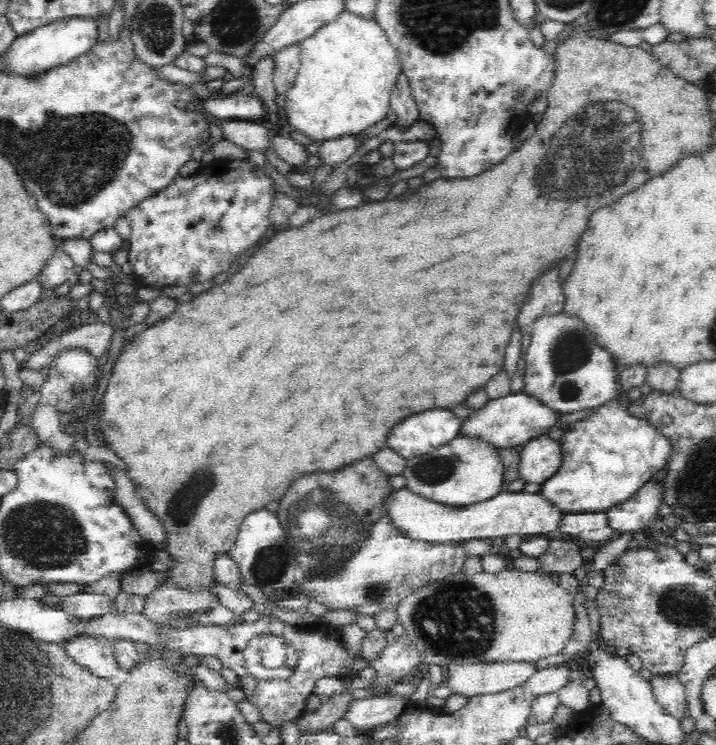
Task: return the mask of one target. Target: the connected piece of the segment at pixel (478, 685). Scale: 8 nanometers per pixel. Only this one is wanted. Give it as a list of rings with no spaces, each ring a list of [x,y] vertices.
[[[485,662],[445,667],[449,687],[465,697],[498,694],[524,686],[538,672],[534,662]]]

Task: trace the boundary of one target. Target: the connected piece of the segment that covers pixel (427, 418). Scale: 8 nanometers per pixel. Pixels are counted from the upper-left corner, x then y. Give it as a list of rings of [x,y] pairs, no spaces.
[[[433,409],[408,416],[394,425],[387,445],[411,459],[442,446],[461,432],[460,418],[450,409]]]

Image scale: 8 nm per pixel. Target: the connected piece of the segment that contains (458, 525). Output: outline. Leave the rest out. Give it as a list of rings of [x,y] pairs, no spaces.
[[[404,487],[394,491],[390,498],[390,514],[389,517],[395,522],[395,525],[400,527],[405,534],[411,535],[412,538],[423,539],[428,542],[465,542],[472,538],[488,538],[488,536],[500,539],[502,536],[521,535],[522,537],[541,535],[550,536],[556,534],[560,528],[560,523],[566,511],[555,505],[547,495],[540,491],[535,493],[528,492],[508,492],[500,491],[494,498],[478,505],[470,505],[467,507],[448,506],[444,503],[434,502],[420,496],[416,491]]]

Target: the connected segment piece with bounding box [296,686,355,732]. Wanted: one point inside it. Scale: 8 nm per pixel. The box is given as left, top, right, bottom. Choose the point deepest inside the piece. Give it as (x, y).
(338, 704)

